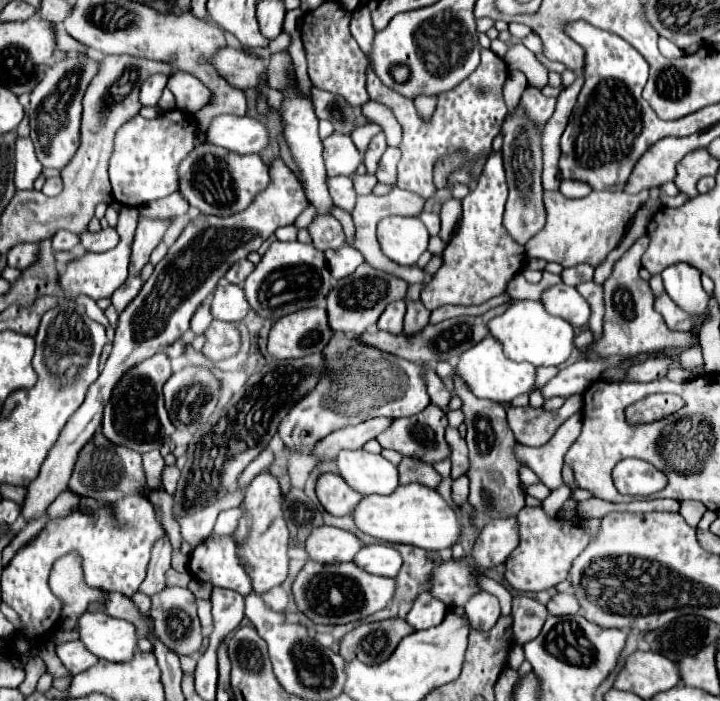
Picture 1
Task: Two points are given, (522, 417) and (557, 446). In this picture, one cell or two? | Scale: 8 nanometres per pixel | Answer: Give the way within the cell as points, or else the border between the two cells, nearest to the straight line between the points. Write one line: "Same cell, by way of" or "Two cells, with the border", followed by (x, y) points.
Two cells, with the border (516, 443), (535, 448), (544, 446), (555, 435), (559, 426), (567, 421), (567, 418), (581, 412)

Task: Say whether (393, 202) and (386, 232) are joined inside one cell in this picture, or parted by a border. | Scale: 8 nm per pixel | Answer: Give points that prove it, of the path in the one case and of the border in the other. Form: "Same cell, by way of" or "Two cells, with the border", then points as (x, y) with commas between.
Two cells, with the border (417, 265), (401, 266), (387, 258), (381, 252), (380, 244), (376, 237), (376, 229), (379, 222), (389, 216), (418, 217)

